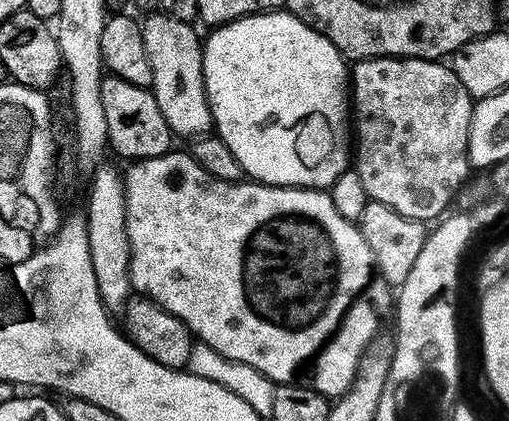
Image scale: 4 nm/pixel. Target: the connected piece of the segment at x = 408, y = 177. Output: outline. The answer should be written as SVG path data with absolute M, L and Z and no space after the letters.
M365 58L352 66L352 130L356 135L356 169L360 180L364 180L364 192L371 202L388 204L400 216L408 216L417 222L433 223L441 219L451 209L452 203L457 199L459 190L467 185L466 178L472 173L470 157L468 156L468 124L472 124L472 112L475 99L460 84L454 75L453 69L445 61L428 58Z

